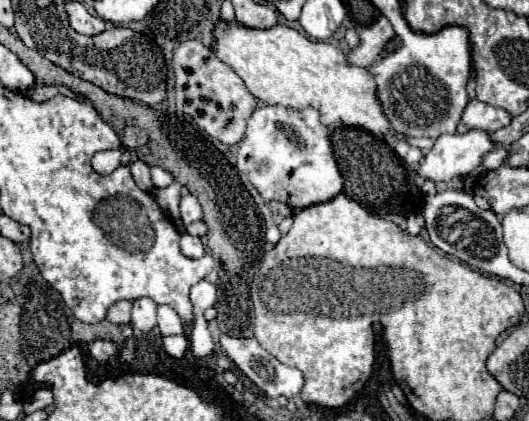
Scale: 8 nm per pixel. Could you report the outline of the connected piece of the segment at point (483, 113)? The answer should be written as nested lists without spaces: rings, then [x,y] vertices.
[[[469,100],[461,122],[457,126],[459,134],[465,134],[465,130],[473,130],[473,128],[481,128],[481,130],[489,130],[489,134],[493,134],[495,130],[507,126],[511,122],[511,114],[505,108],[495,108],[489,106],[485,102],[479,100]]]

